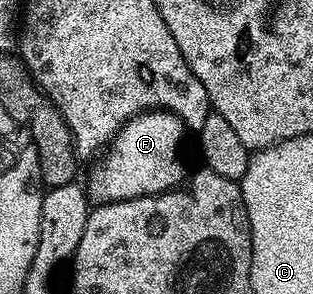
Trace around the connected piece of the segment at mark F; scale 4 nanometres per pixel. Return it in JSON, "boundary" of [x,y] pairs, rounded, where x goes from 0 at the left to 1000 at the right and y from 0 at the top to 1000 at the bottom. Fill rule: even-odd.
{"boundary":[[[450,381],[428,405],[406,408],[358,486],[291,561],[294,588],[281,599],[281,626],[275,622],[284,670],[297,684],[351,694],[380,680],[498,667],[508,653],[546,653],[550,643],[578,636],[594,612],[588,544],[575,534],[588,459],[588,418],[550,381]]]}

